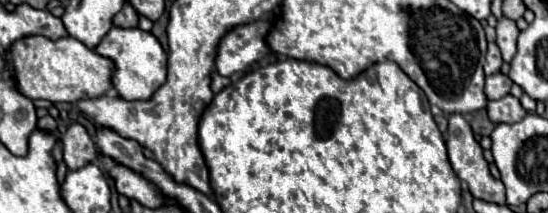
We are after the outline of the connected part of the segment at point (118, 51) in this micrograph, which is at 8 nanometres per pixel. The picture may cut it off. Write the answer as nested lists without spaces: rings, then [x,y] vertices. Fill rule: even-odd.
[[[113,27],[95,47],[95,53],[113,61],[111,83],[117,95],[125,101],[149,101],[153,93],[167,81],[167,53],[151,33],[145,33],[137,27]]]

